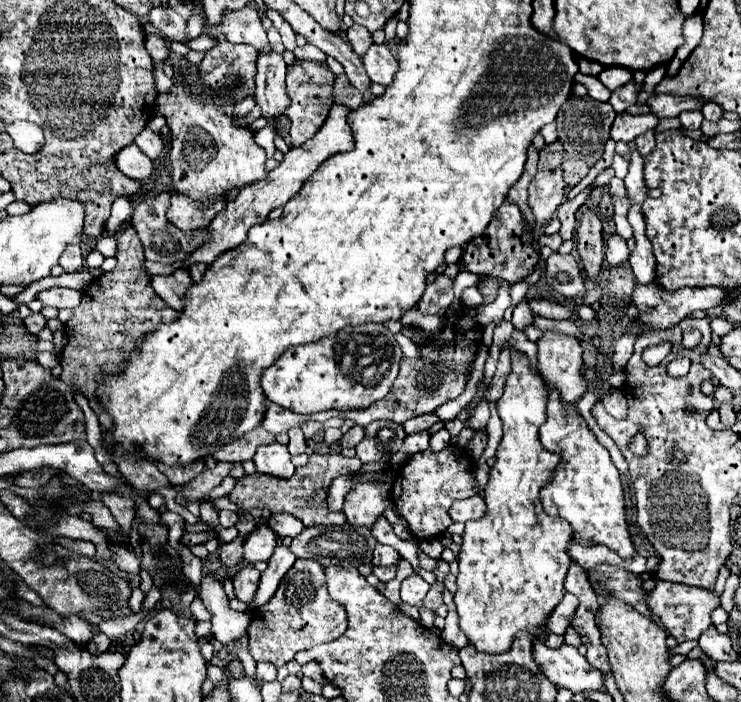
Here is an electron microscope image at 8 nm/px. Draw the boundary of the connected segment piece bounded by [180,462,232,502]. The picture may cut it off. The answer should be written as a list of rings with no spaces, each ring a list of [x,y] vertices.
[[[218,462],[212,470],[206,470],[202,474],[198,474],[196,478],[192,478],[190,482],[186,482],[182,486],[182,492],[180,496],[186,500],[186,502],[196,502],[196,500],[206,500],[210,490],[214,486],[218,486],[226,476],[228,472],[232,470],[232,464],[224,464],[224,462]]]

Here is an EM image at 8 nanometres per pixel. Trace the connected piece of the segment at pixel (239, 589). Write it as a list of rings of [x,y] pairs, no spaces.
[[[250,564],[246,568],[242,568],[236,576],[234,576],[234,592],[238,600],[254,600],[258,582],[260,582],[260,572]]]

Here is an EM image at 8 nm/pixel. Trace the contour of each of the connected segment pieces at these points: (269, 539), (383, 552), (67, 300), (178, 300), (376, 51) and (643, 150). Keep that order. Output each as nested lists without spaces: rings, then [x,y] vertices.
[[[268,524],[258,526],[244,542],[244,560],[246,562],[270,560],[276,548],[276,542],[278,542],[278,534]]]
[[[376,544],[374,548],[374,566],[396,566],[398,560],[402,560],[402,556],[398,554],[396,548],[392,546],[384,546],[384,544]]]
[[[48,288],[36,294],[36,298],[44,304],[44,306],[52,306],[52,308],[76,308],[76,304],[80,304],[82,294],[70,288]]]
[[[180,268],[170,276],[152,276],[152,288],[158,292],[158,296],[170,304],[170,308],[182,312],[184,310],[184,294],[192,286],[190,272]]]
[[[372,44],[362,56],[362,62],[370,80],[382,86],[388,86],[392,82],[398,68],[398,60],[386,44]]]
[[[652,130],[652,132],[644,132],[642,136],[638,136],[638,138],[634,140],[634,144],[636,144],[636,150],[640,152],[640,156],[646,156],[646,154],[650,154],[650,152],[654,150],[654,146],[656,146],[654,130]]]

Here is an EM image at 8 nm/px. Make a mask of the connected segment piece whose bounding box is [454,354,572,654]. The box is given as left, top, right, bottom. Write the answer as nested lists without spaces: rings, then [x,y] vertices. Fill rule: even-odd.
[[[512,356],[512,370],[504,382],[504,394],[496,402],[496,412],[502,420],[504,436],[500,446],[496,448],[496,464],[490,470],[488,484],[484,488],[484,502],[486,514],[476,520],[468,522],[464,528],[464,542],[458,554],[458,592],[454,594],[454,602],[460,616],[460,628],[468,636],[468,640],[476,646],[478,652],[500,654],[506,652],[512,644],[512,638],[520,630],[530,632],[544,632],[544,620],[552,614],[552,608],[560,604],[564,598],[564,578],[572,558],[568,556],[568,544],[572,542],[572,528],[564,524],[564,520],[552,520],[542,508],[540,490],[552,480],[554,470],[560,462],[560,454],[548,452],[540,444],[538,430],[546,420],[546,404],[548,404],[548,390],[538,374],[532,368],[526,356]]]

